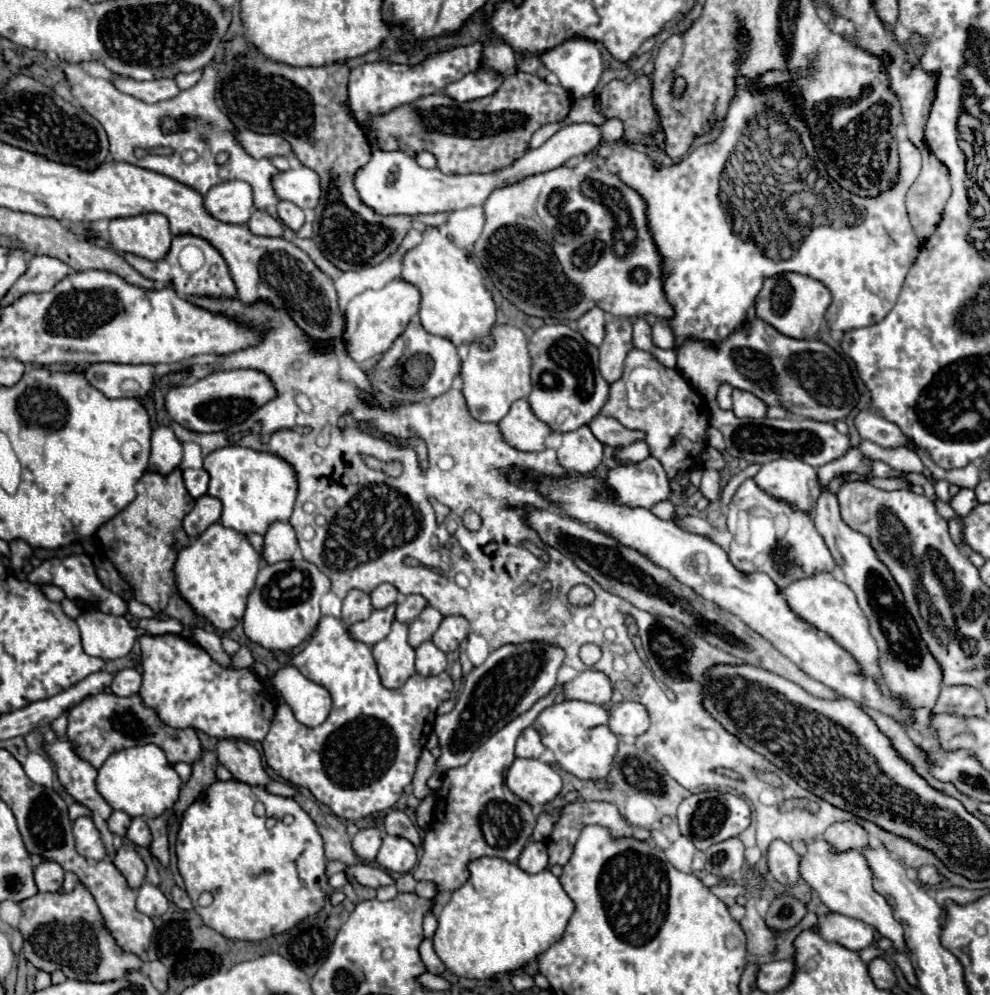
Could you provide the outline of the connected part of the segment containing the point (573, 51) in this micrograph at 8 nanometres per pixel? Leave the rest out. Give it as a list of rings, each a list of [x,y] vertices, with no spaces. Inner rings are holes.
[[[584,37],[566,39],[558,47],[544,51],[540,61],[560,79],[560,85],[570,91],[574,99],[592,95],[604,69],[596,41]]]

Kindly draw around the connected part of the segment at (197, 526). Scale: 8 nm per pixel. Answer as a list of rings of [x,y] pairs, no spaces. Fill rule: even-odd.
[[[202,495],[196,499],[194,509],[184,517],[184,531],[188,537],[200,537],[210,525],[218,523],[222,515],[222,503],[216,497]]]

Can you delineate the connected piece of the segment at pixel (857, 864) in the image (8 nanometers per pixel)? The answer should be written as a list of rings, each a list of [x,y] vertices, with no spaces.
[[[812,839],[806,843],[806,853],[800,855],[800,877],[818,893],[822,903],[832,913],[840,913],[872,925],[882,937],[894,941],[896,951],[906,951],[904,931],[900,923],[896,923],[896,919],[892,917],[892,909],[886,903],[886,899],[874,891],[872,871],[858,849],[834,851],[834,847],[828,841]]]

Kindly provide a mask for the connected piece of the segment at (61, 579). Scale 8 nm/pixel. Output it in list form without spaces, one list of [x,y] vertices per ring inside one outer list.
[[[70,555],[66,559],[48,559],[28,575],[28,581],[34,585],[56,585],[64,591],[64,595],[72,603],[88,607],[88,609],[102,609],[102,613],[110,613],[110,615],[126,615],[128,613],[126,601],[120,595],[108,591],[100,583],[100,579],[94,571],[92,559],[88,555]]]

